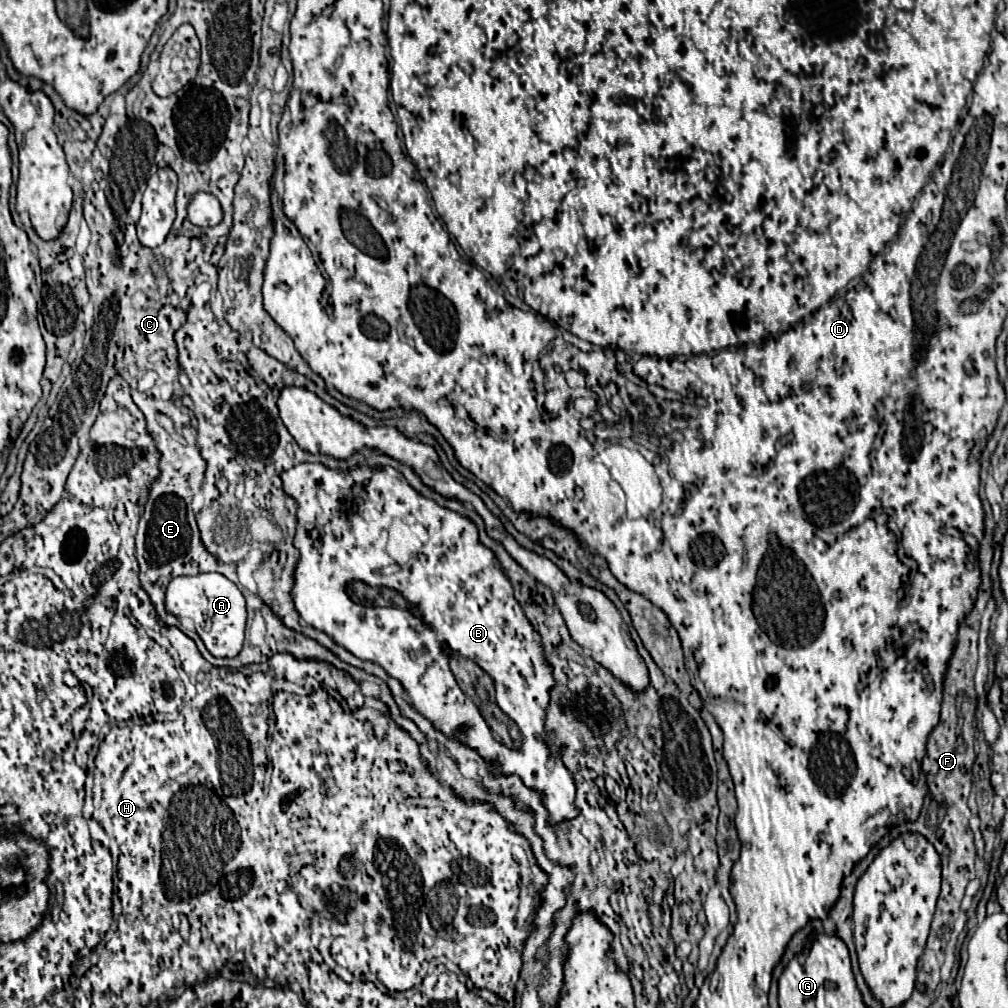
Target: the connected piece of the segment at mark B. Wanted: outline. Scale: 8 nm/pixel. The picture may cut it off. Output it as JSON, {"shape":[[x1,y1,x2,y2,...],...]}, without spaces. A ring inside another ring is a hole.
{"shape":[[305,462,283,472,281,478,283,478,285,492,297,500,299,526,295,534,295,546,299,548,301,558,295,570,293,598,301,618,307,624,327,632,337,644,345,646,355,656,381,664,393,678,397,678,405,686,405,692,409,694,411,704,425,718,429,718,437,730,443,730,447,736,461,738,467,746,479,750,483,758,497,760,497,772,519,774,529,788,541,790,543,804,547,806,553,822,575,818,579,810,573,804,573,798,575,798,573,776,553,752,555,748,545,740,547,736,543,730,545,710,549,704,549,688,553,688,551,666,543,660,541,640,539,636,533,636,535,634,533,626,527,622,521,606,513,598,513,586,509,578,503,574,501,566,497,564,495,554,483,544,479,544,475,524,469,518,459,516,449,508,441,508,433,500,427,500,421,494,417,494,407,484,407,480,393,468,383,468,383,470,357,468,351,472,341,472,341,470,329,470,323,464],[393,518,403,518,405,524,421,524,429,534,429,542,423,544,421,550,411,554,407,566,394,565,393,560,387,566,386,544,388,529],[355,580,373,587,399,590,409,602,417,604,419,614,411,614,409,610,401,610,401,608,373,608,373,606,367,608,367,606,355,604,345,592,347,584],[443,646,449,646,451,650,457,650,463,656,475,660,493,678,493,684,497,686,499,708,507,716,511,716,511,720,521,730,523,744,519,750,509,750,501,742,493,740,491,730,487,722,483,722,477,706,457,686],[461,724,467,724,465,734,457,732]]}

